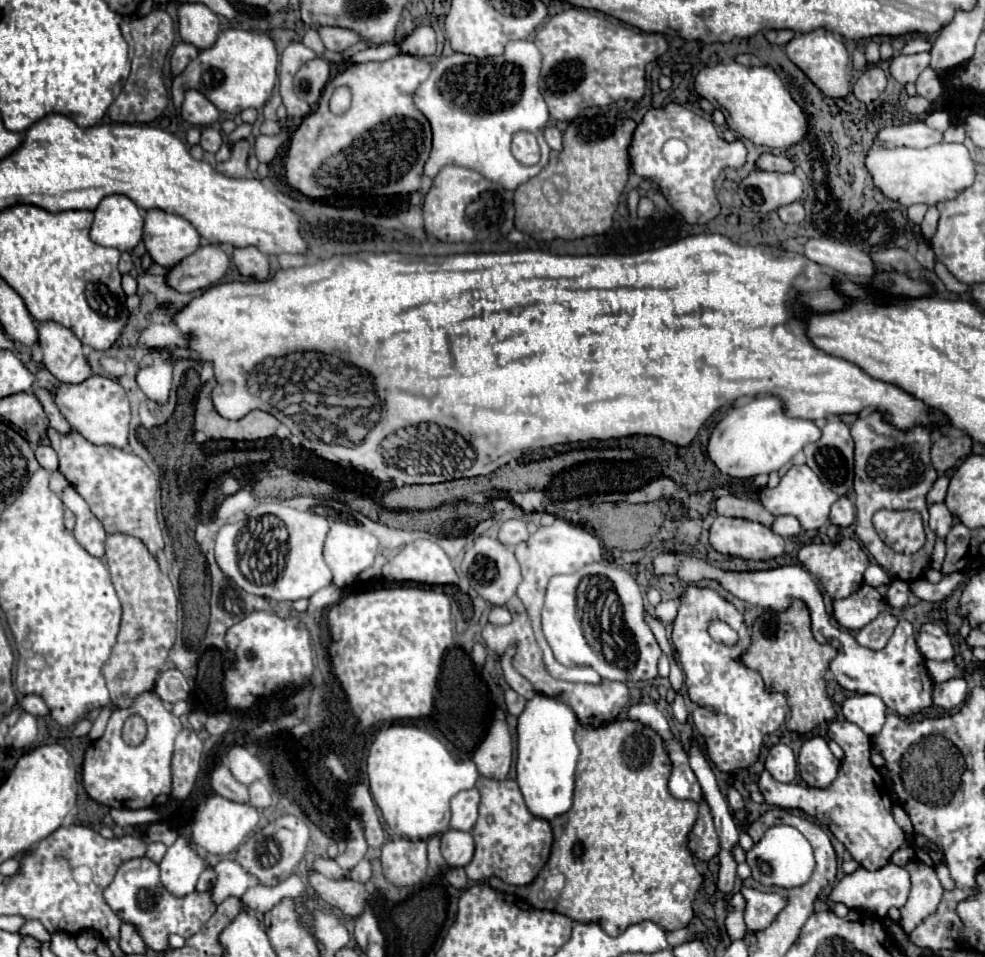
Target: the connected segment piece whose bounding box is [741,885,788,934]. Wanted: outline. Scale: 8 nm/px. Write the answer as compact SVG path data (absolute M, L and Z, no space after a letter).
M743 885L741 893L746 898L744 922L748 932L754 932L754 934L768 928L788 904L788 900L776 892L760 892Z

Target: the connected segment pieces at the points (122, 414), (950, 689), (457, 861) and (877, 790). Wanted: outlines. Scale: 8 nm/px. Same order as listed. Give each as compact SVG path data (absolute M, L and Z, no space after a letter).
M90 376L82 384L60 384L56 392L56 404L64 418L74 430L78 430L88 442L96 446L128 446L128 426L130 426L130 404L126 390L112 378Z
M948 680L944 684L934 686L932 700L934 700L934 706L950 710L960 706L966 700L966 694L968 694L966 680Z
M448 830L442 834L442 856L450 866L466 866L474 856L474 838L470 832Z
M834 720L828 728L828 736L836 738L836 742L842 746L844 750L844 758L838 770L836 780L828 786L828 788L810 788L810 786L800 786L800 784L782 784L776 782L766 770L762 772L758 786L760 792L764 794L766 802L778 808L786 808L786 810L802 810L808 816L814 816L816 820L820 820L822 824L828 826L828 830L846 846L846 850L852 854L852 858L856 862L860 862L860 866L864 866L866 870L878 870L882 866L886 866L890 862L890 856L904 844L906 834L902 832L902 828L894 822L892 818L892 800L890 800L890 790L886 780L882 778L882 774L872 766L870 762L870 736L866 736L856 724L852 722L838 722Z

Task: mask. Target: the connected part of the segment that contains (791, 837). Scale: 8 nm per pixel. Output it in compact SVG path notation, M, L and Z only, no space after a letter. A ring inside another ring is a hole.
M772 826L766 830L762 840L752 846L752 850L746 854L746 860L752 868L752 876L762 884L774 884L782 888L802 886L812 870L814 870L814 854L810 842L792 826ZM758 862L766 862L770 866L770 872L760 872Z

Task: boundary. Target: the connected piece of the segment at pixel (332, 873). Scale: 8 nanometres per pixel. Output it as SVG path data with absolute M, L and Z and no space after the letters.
M324 856L314 858L314 868L316 868L320 874L324 874L326 878L346 878L346 876L348 876L348 874L336 864L336 860L324 858Z

